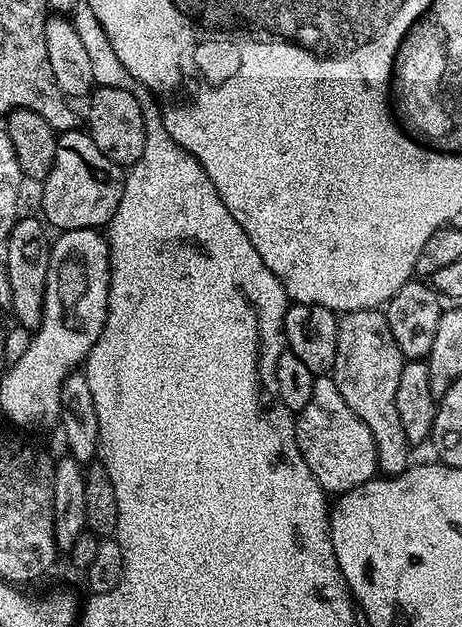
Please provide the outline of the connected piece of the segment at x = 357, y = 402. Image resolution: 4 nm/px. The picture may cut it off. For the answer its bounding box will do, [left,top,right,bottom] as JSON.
[332,310,412,477]

